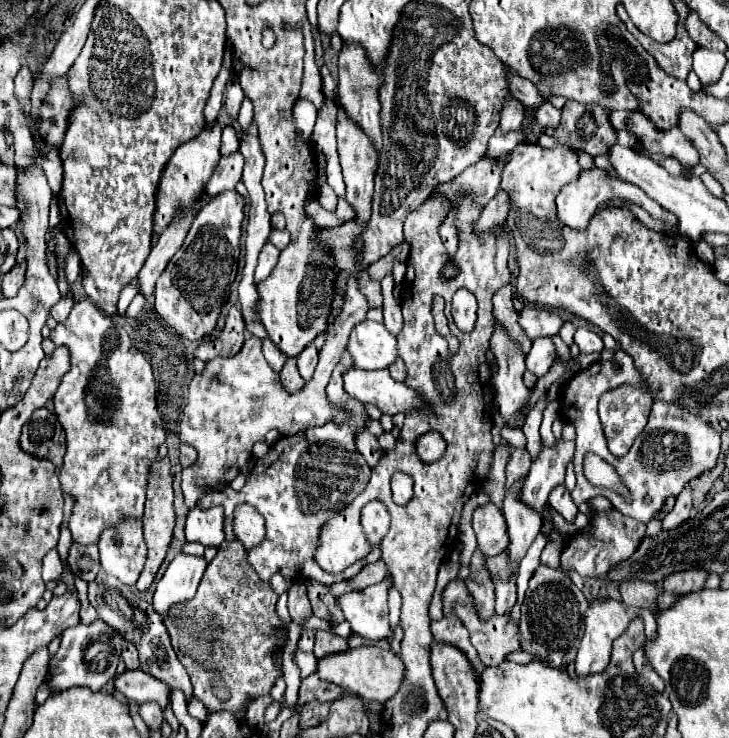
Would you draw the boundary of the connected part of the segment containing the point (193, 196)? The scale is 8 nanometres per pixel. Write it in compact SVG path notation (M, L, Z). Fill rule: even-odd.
M213 123L213 125L207 125L201 131L201 135L183 143L175 151L175 155L163 169L159 189L157 189L157 209L155 209L155 219L153 219L153 231L157 231L157 235L163 233L163 227L167 227L167 223L171 221L171 215L175 215L175 209L191 207L191 203L195 203L195 201L199 201L199 197L203 197L203 187L205 187L207 179L213 175L213 171L221 159L219 145L221 145L221 125Z

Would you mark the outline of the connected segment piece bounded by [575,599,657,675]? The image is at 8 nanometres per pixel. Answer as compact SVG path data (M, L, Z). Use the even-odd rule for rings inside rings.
M593 599L589 601L589 607L583 615L583 623L585 623L585 635L581 639L581 647L575 659L575 669L577 675L589 675L589 673L597 673L603 671L603 667L607 667L609 659L611 659L611 645L613 641L627 629L627 623L639 615L644 621L645 634L649 640L652 640L657 635L656 618L651 611L645 609L635 609L635 607L627 607L621 601L615 599Z

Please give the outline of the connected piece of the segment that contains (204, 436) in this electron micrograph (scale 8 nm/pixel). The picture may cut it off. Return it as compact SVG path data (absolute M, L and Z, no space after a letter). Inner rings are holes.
M349 279L343 313L329 323L327 341L319 351L319 363L313 377L305 383L303 391L287 395L279 383L279 375L267 365L261 341L247 335L243 349L229 359L211 359L201 373L197 373L189 385L189 401L183 409L183 419L179 423L179 439L197 449L199 457L193 467L183 469L183 495L187 507L195 507L207 489L219 483L231 483L239 469L251 457L251 447L255 441L265 441L267 431L279 429L282 436L295 435L307 427L319 427L325 423L343 425L347 413L343 407L329 403L325 387L331 379L331 371L339 361L339 355L347 347L351 329L365 321L369 311L367 299L357 289L357 279Z

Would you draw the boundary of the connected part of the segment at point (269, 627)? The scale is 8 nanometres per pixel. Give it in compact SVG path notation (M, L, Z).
M225 541L209 563L197 595L191 601L171 607L169 615L163 619L171 645L191 677L195 697L201 699L211 713L241 711L247 699L267 695L281 675L277 657L283 645L277 637L277 629L287 635L289 625L277 617L277 599L279 595L271 585L263 583L247 563L243 543Z

